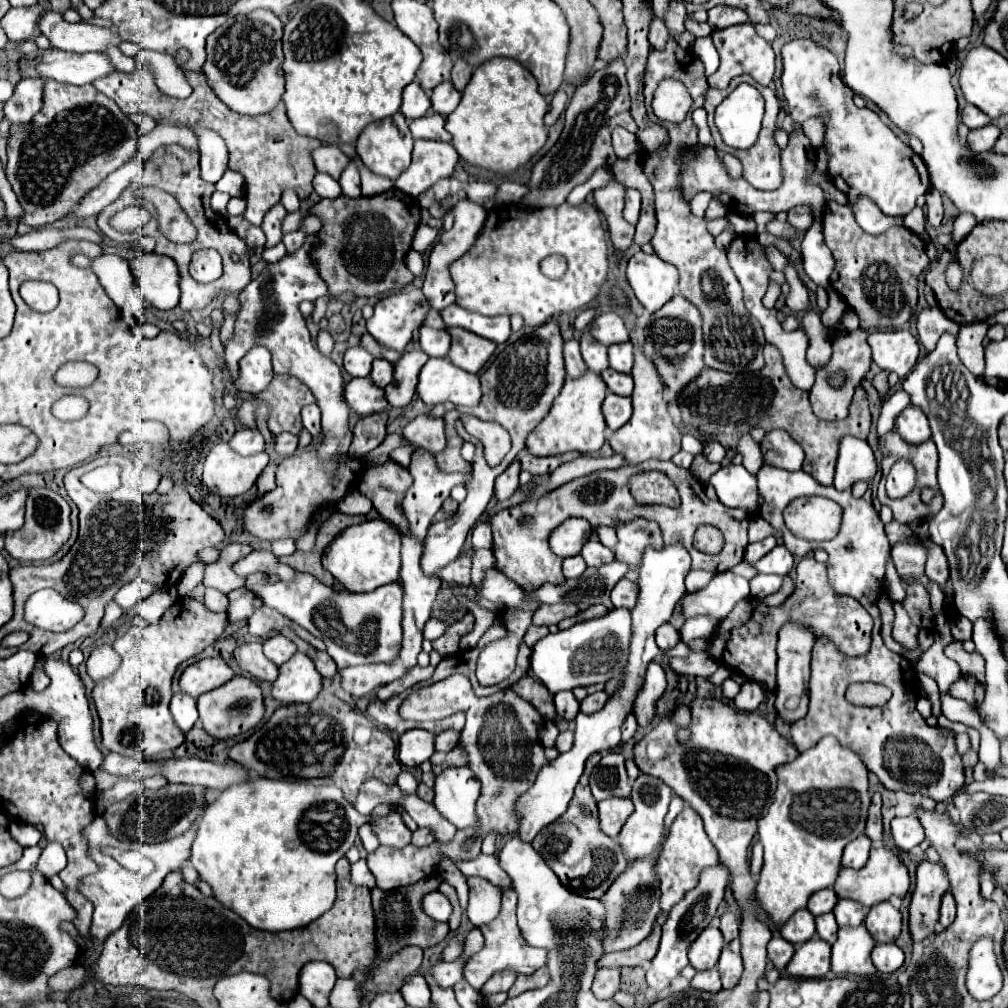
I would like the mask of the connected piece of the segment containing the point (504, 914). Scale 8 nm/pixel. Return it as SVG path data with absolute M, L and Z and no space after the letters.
M502 888L500 914L496 916L496 920L492 920L490 924L482 926L480 930L482 930L484 940L486 940L484 948L476 956L472 956L470 962L464 968L464 978L468 980L468 984L474 990L480 990L486 984L486 980L490 980L500 970L512 970L516 974L532 974L532 972L536 972L538 968L544 966L544 960L546 960L544 952L546 950L530 948L524 942L524 938L520 936L520 930L518 930L518 924L516 924L516 892Z

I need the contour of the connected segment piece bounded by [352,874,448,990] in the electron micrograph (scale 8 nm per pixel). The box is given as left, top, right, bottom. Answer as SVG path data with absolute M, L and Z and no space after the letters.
M432 874L432 876L426 876L420 882L404 886L404 888L396 888L396 890L374 888L372 890L372 908L374 908L374 918L376 918L376 952L378 952L378 956L372 962L372 966L368 966L368 968L356 968L356 972L352 974L352 980L356 980L356 984L358 984L358 990L362 990L362 984L370 978L370 972L374 968L378 968L380 964L384 964L386 960L390 960L402 948L406 948L406 946L418 946L418 948L424 950L424 948L430 948L434 944L440 944L448 936L448 924L432 920L422 910L422 898L428 892L438 890L440 882L442 882L440 874Z

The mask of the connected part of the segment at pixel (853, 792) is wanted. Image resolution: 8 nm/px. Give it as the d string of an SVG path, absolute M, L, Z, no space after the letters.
M824 736L814 748L798 754L796 760L776 768L778 786L770 812L758 822L758 838L764 846L764 866L758 878L756 896L760 906L776 924L784 924L796 910L806 908L808 898L822 888L836 882L840 872L842 850L848 842L864 834L866 816L870 808L868 768L852 748L844 748L834 736Z

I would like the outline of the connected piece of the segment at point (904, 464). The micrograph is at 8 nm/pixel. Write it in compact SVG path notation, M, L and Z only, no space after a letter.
M898 460L886 478L886 492L890 498L904 498L916 486L916 468L908 460Z

